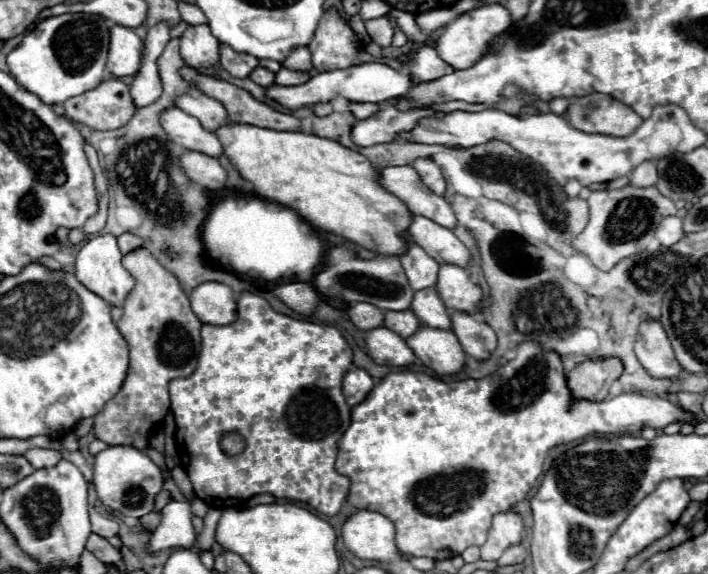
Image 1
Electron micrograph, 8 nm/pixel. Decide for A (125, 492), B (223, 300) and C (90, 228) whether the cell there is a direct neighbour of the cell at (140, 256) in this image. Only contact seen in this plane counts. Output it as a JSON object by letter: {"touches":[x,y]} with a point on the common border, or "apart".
{"A":{"touches":[128,445]},"B":{"touches":[193,310]},"C":"apart"}

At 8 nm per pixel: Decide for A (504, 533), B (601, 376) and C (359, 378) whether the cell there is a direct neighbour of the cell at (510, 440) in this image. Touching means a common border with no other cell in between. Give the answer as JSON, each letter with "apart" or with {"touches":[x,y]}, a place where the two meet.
{"A":{"touches":[491,523]},"B":{"touches":[582,398]},"C":{"touches":[365,398]}}

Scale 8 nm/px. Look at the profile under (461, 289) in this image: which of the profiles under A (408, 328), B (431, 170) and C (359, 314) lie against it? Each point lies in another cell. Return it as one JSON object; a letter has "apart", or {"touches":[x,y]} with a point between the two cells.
{"A":"apart","B":"apart","C":"apart"}

